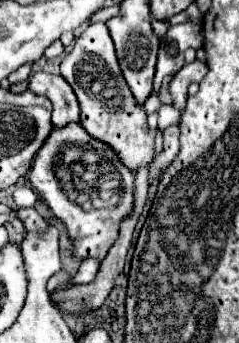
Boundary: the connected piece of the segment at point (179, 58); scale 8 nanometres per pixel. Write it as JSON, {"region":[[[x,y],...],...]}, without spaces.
{"region":[[[180,23],[172,25],[164,37],[160,37],[160,51],[156,63],[156,77],[154,89],[160,91],[164,77],[176,75],[184,65],[184,51],[188,47],[200,49],[202,47],[202,29],[194,23]]]}

